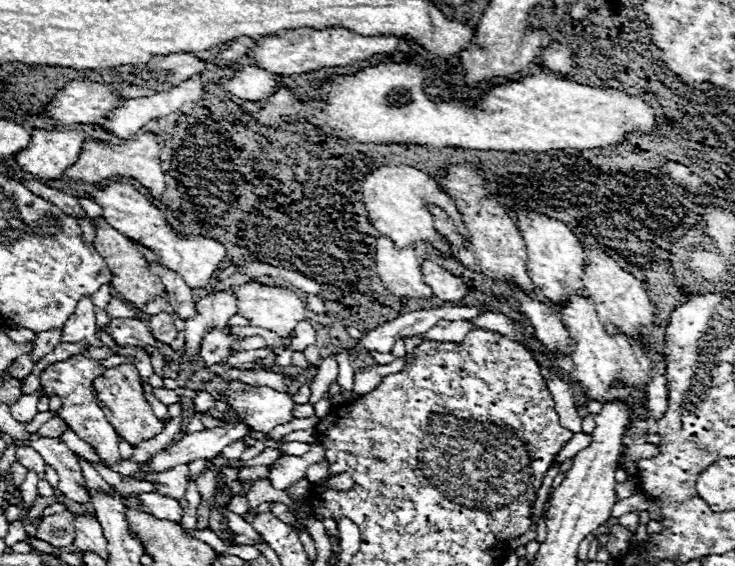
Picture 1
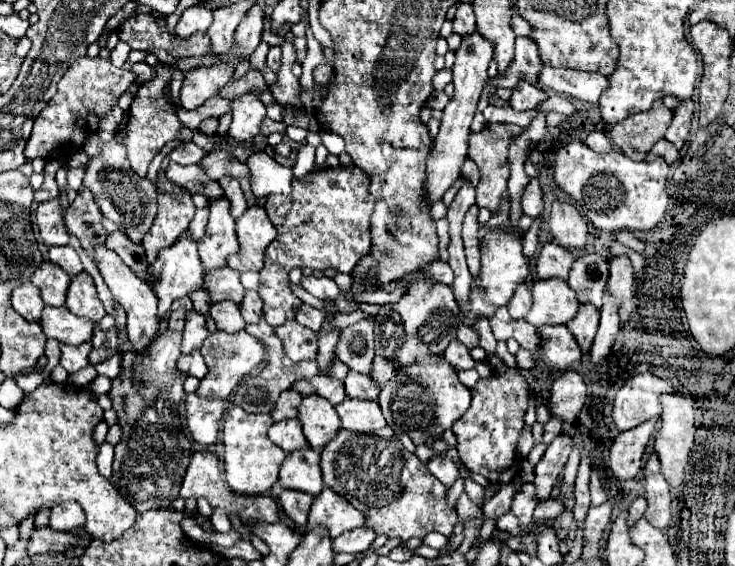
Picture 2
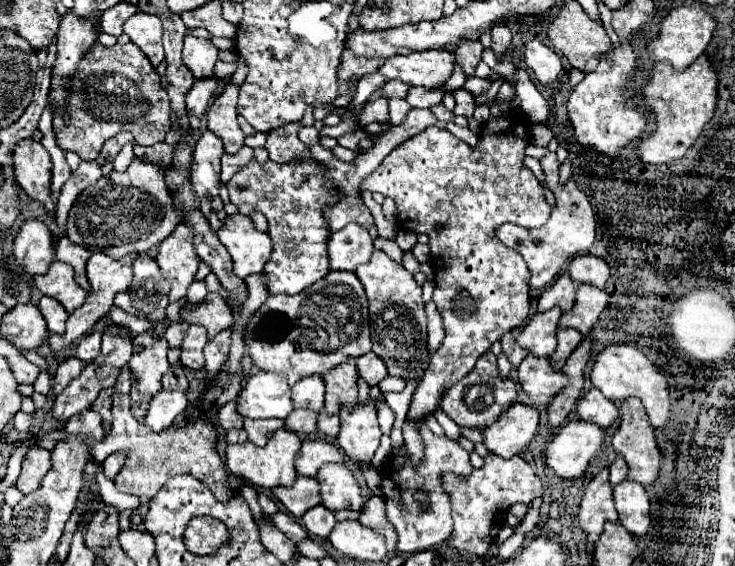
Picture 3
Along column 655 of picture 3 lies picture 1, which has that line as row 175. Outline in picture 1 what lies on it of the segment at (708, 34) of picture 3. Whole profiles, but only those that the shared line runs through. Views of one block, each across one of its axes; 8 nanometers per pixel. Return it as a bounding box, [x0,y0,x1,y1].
[16,128,86,180]

